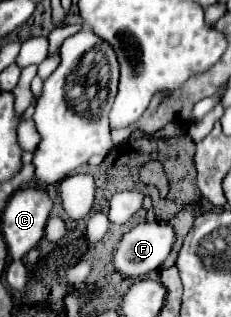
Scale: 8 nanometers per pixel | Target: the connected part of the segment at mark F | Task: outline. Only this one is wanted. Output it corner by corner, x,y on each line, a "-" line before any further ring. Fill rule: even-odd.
143,222
129,230
115,250
115,270
143,278
151,270
157,270
169,256
175,232
165,222

